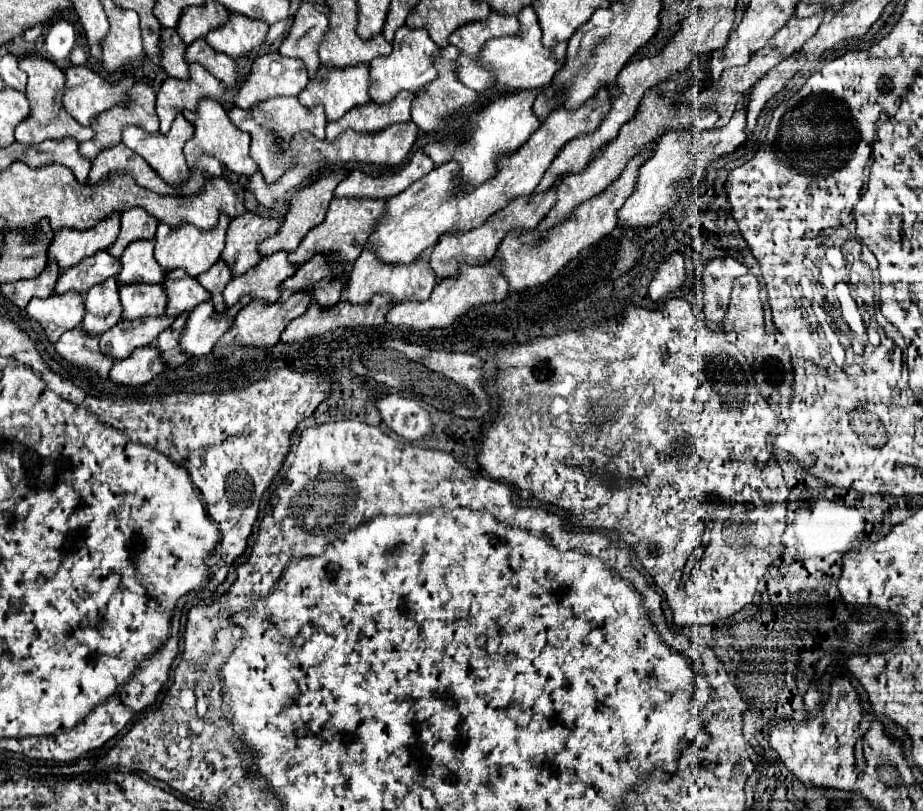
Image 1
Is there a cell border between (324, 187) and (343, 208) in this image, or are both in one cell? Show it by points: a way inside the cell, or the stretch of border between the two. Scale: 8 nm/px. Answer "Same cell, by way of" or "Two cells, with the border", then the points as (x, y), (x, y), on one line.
Two cells, with the border (287, 254), (297, 251), (306, 235), (324, 221), (333, 198)

